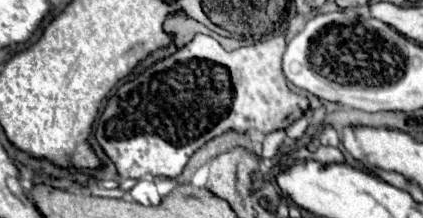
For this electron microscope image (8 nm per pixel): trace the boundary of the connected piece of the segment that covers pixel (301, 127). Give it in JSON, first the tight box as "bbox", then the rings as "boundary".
{"bbox":[285,116,309,140],"boundary":[[[303,116],[299,120],[295,121],[289,127],[285,129],[285,132],[288,137],[296,140],[304,135],[307,130],[309,120],[307,117]]]}

